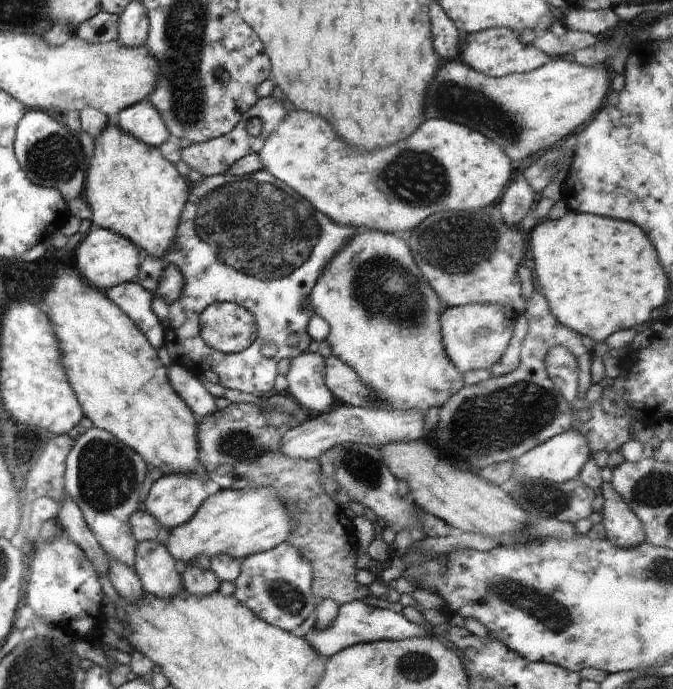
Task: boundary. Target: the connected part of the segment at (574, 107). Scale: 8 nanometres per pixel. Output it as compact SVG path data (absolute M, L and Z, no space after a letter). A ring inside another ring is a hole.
M553 57L550 62L547 62L544 66L541 66L536 70L532 70L532 72L512 73L508 76L502 76L502 78L486 76L481 72L474 70L471 66L463 64L458 59L444 61L438 66L438 70L434 72L434 76L432 76L432 80L430 80L430 88L428 88L428 92L426 92L426 98L424 98L424 104L422 104L422 106L424 106L424 114L426 114L426 118L428 118L428 120L444 119L460 123L461 125L467 126L470 130L480 132L480 134L483 134L486 138L490 138L492 142L496 142L496 144L506 152L506 156L511 160L524 160L524 158L531 156L534 152L538 152L538 150L548 150L552 146L560 145L564 138L570 134L577 133L580 128L585 126L586 122L590 121L594 114L602 108L604 96L606 96L606 93L611 90L612 74L613 73L602 64L596 64L591 67L582 66L573 58L567 57Z

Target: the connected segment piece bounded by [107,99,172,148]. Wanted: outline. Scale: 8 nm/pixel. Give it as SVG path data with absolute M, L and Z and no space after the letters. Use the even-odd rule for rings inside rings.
M144 99L122 109L118 114L107 117L107 124L122 128L132 138L154 148L159 148L162 143L172 138L170 130L162 120L161 112L154 108L149 99Z

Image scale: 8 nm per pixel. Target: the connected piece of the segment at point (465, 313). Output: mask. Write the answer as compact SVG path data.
M508 304L444 307L440 314L440 330L446 356L462 374L480 369L490 371L502 358L512 338L516 317L517 313Z

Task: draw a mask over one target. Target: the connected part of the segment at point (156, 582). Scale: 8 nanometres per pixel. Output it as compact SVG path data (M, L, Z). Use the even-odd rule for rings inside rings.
M152 540L137 542L134 568L147 594L158 598L174 598L182 590L179 563L165 544Z

